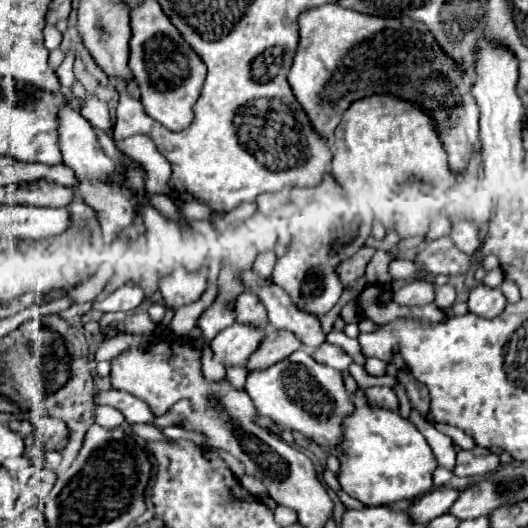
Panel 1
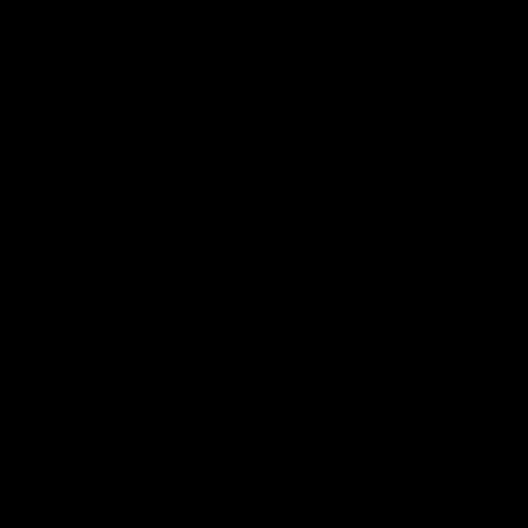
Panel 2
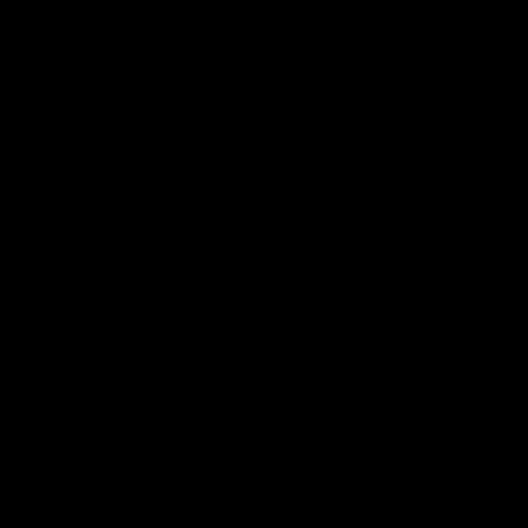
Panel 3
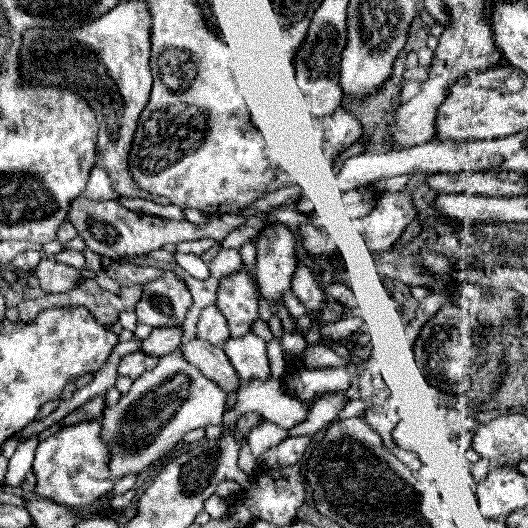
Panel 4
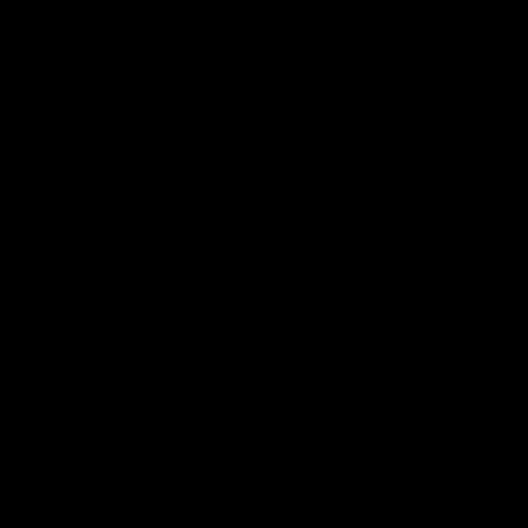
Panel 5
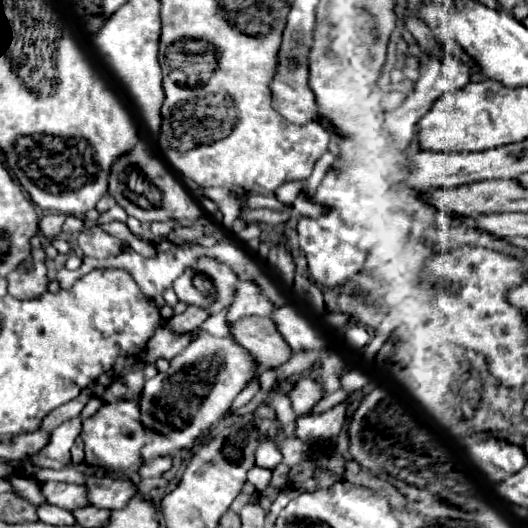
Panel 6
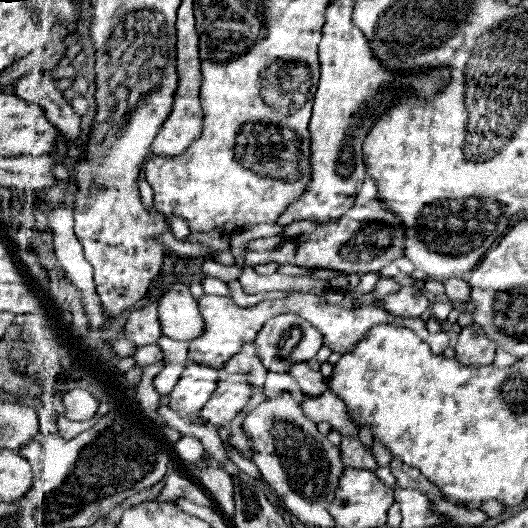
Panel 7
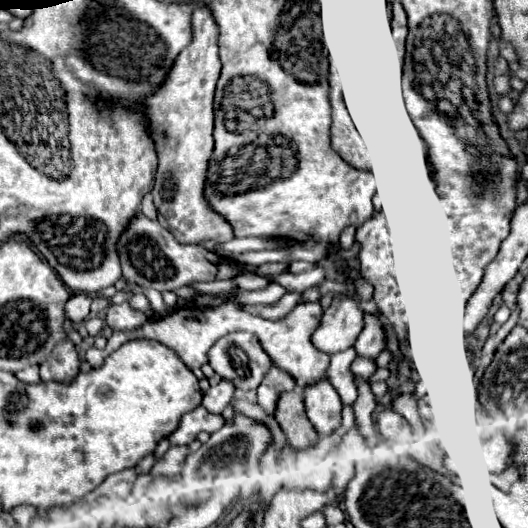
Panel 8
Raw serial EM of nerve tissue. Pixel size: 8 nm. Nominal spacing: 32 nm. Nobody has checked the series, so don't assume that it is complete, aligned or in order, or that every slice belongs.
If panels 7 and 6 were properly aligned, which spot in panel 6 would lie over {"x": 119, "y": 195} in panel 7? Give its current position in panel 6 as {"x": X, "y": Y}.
{"x": 350, "y": 169}

